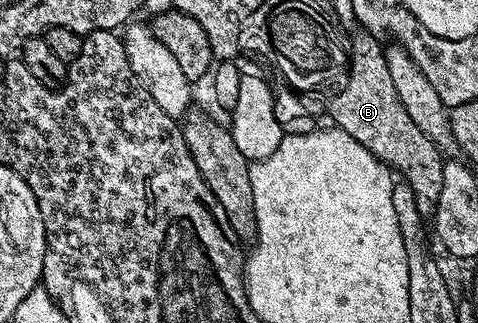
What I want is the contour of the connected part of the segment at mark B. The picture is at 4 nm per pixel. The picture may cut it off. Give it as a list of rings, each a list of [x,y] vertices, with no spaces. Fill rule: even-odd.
[[[358,28],[353,31],[348,45],[350,75],[341,90],[331,97],[334,99],[328,104],[328,111],[336,118],[337,129],[348,132],[350,138],[364,144],[368,152],[401,175],[412,188],[419,212],[423,216],[429,215],[440,200],[440,188],[444,184],[443,151],[428,136],[424,136],[420,128],[416,128],[416,120],[412,120],[404,104],[400,104],[400,96],[396,96],[392,76],[388,73],[383,39]]]

